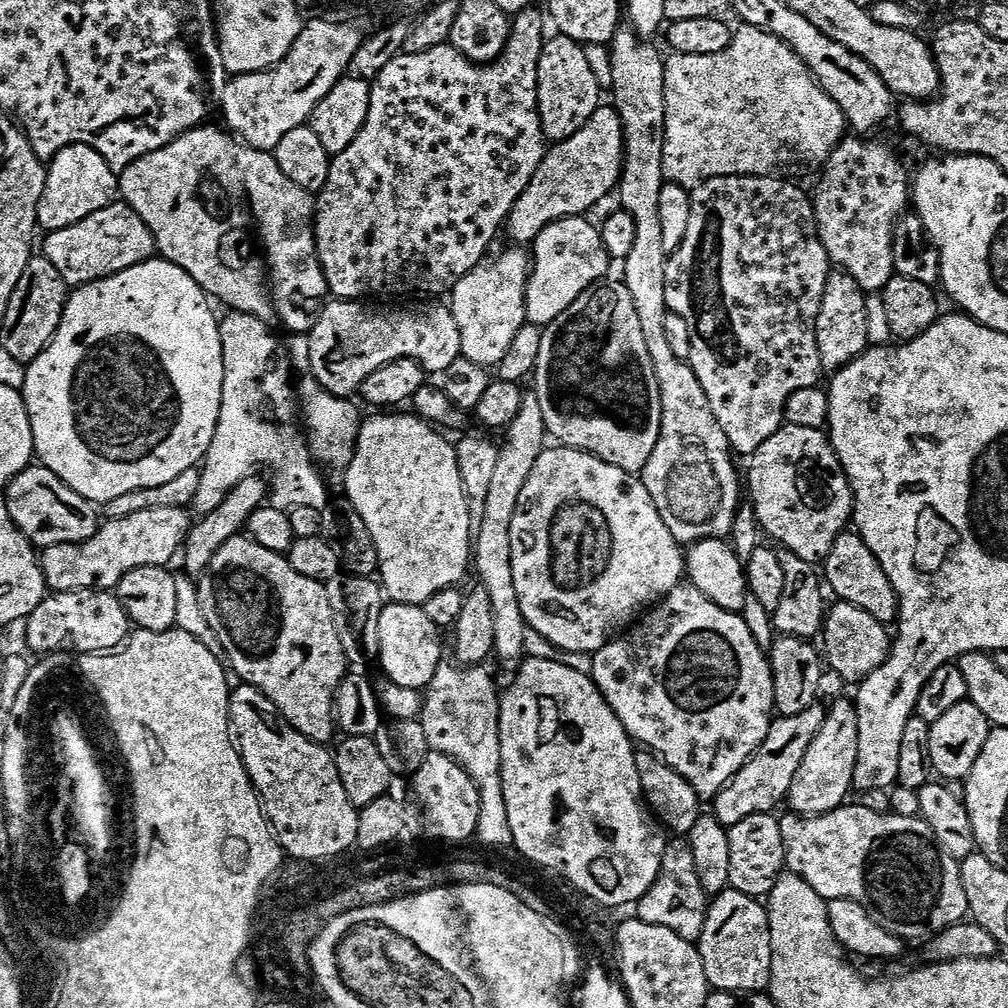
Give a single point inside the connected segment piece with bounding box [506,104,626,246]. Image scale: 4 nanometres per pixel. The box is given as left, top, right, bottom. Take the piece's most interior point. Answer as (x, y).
(576, 173)

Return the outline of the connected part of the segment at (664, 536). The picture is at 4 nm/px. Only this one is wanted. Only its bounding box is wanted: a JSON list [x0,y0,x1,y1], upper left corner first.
[520,447,686,654]

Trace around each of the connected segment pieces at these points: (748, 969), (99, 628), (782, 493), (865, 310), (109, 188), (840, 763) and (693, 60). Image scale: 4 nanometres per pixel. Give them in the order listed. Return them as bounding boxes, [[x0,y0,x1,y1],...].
[[707,890,778,994],[26,588,130,654],[756,424,858,557],[819,270,871,372],[38,145,122,232],[789,700,864,815],[664,26,846,186]]

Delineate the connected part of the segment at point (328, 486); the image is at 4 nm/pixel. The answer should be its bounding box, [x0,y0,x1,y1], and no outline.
[193,311,364,517]

